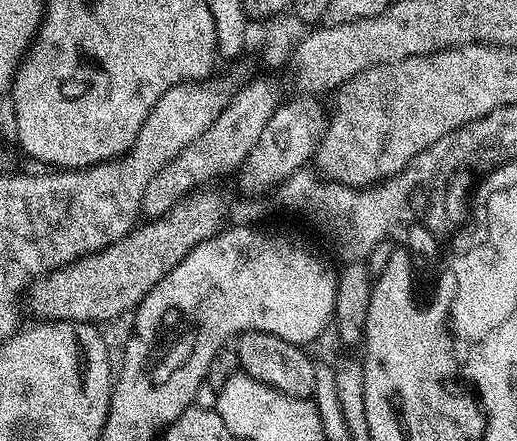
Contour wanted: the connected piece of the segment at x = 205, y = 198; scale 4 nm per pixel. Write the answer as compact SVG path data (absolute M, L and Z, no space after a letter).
M198 187L193 190L192 193L187 194L185 198L179 203L175 203L175 207L171 207L171 211L167 211L161 217L154 217L146 220L140 227L134 227L132 231L126 235L123 239L119 239L115 243L111 243L106 249L100 249L98 253L92 253L86 257L81 257L77 261L72 261L70 265L64 265L59 267L55 271L51 271L47 276L40 277L37 281L34 281L27 290L27 298L29 297L29 309L34 313L34 318L40 319L42 322L46 321L88 321L90 323L102 323L101 321L113 321L116 317L121 317L132 314L140 301L145 298L147 291L151 291L151 287L155 287L155 283L159 283L159 279L163 279L163 275L167 275L174 269L180 261L193 250L193 248L199 243L203 243L207 239L211 239L222 229L226 228L227 221L225 216L228 215L229 209L225 206L225 197L219 190L213 189L217 187Z

